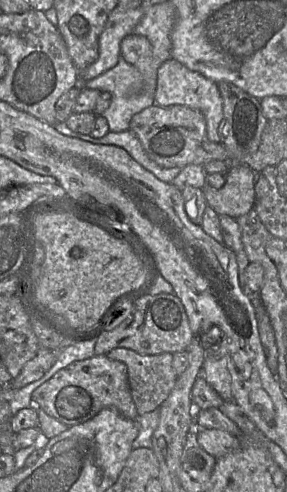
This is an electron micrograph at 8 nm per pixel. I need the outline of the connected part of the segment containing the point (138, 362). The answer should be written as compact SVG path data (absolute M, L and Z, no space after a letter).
M115 348L106 356L111 360L120 361L126 365L130 393L139 416L159 408L169 396L178 378L172 366L172 353L140 355L131 349Z

